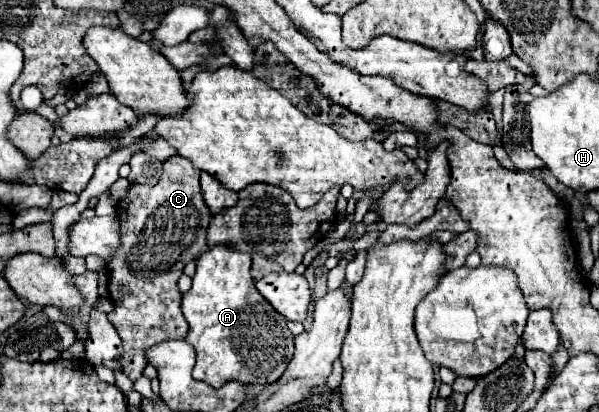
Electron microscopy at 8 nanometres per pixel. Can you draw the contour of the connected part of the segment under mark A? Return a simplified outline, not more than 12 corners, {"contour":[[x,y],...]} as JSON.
{"contour":[[214,246],[182,296],[196,380],[272,384],[294,354],[250,254]]}

